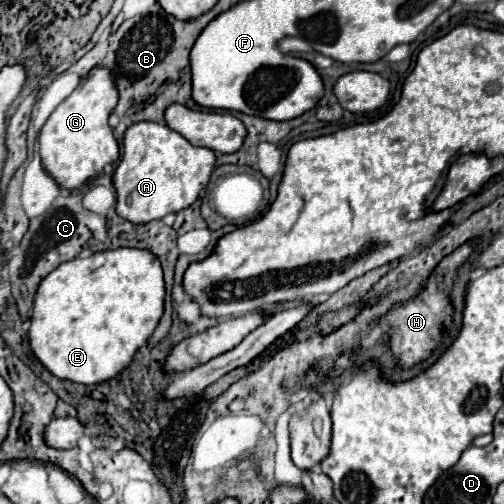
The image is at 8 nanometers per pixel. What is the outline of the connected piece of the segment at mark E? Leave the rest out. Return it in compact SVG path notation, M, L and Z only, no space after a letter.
M116 248L96 252L90 258L74 258L60 264L42 282L34 298L34 310L30 318L30 346L36 358L58 378L96 384L114 378L132 362L134 354L148 342L164 312L164 276L160 260L138 248Z

